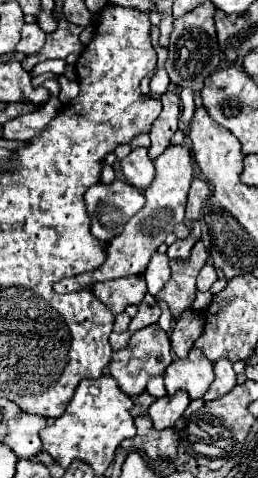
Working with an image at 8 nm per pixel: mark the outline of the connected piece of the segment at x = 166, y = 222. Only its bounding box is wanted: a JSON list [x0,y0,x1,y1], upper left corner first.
[55,145,193,293]

